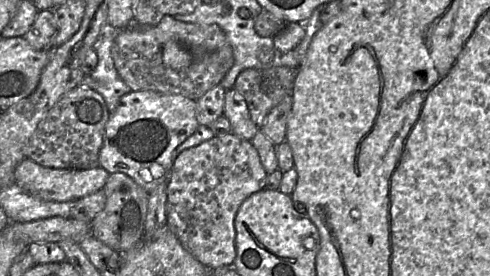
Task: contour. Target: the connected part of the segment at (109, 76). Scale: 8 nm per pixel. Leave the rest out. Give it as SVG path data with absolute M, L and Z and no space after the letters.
M106 27L96 45L98 63L90 75L99 83L96 91L103 96L110 114L116 110L120 98L131 91L118 75L112 58L114 39L123 29L126 28Z

